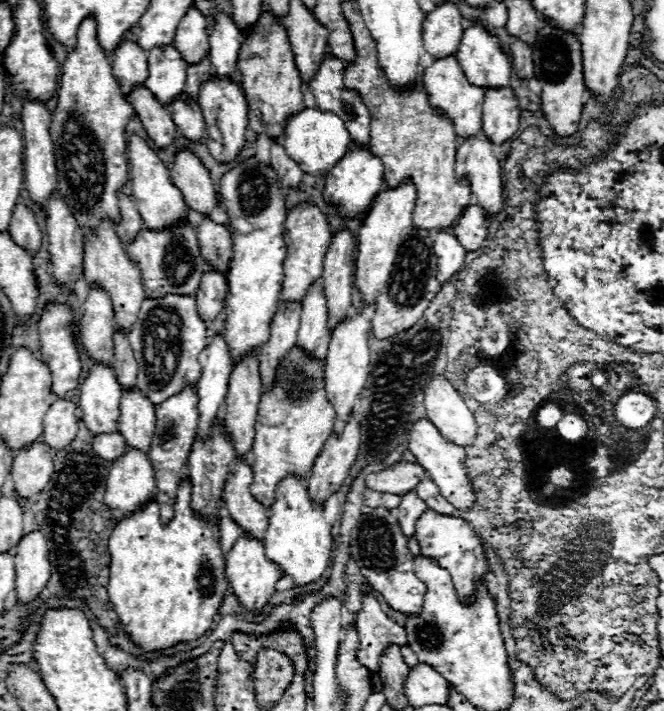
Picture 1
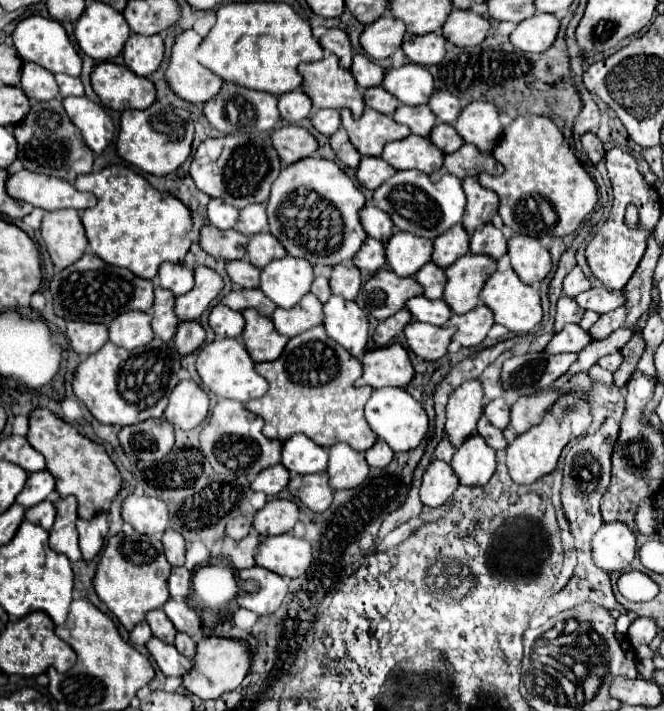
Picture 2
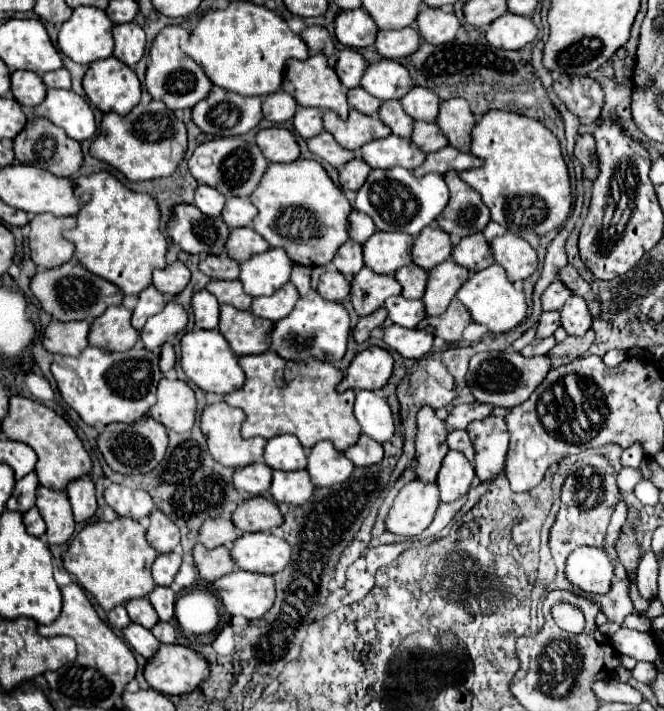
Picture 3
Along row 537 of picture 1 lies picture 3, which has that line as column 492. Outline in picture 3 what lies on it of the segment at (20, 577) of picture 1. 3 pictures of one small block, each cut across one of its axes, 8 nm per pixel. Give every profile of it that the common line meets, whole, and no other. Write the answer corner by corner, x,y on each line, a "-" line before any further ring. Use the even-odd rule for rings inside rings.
504,14
498,20
494,20
486,32
486,38
496,48
506,50
518,50
526,44
532,44
538,36
538,28
534,26
532,18
518,16
518,14

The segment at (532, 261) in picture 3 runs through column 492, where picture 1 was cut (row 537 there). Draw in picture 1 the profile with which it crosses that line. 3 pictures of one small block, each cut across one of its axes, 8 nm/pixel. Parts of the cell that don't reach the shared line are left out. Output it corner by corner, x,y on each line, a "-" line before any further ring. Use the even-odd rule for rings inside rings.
242,534
236,544
232,546
232,550
226,556
226,576
230,580
230,586
234,590
234,594
238,596
238,600
254,614
260,614
262,608
268,604
268,598
274,594
274,586
280,578
280,570
274,562
270,562
264,554
264,544
252,536

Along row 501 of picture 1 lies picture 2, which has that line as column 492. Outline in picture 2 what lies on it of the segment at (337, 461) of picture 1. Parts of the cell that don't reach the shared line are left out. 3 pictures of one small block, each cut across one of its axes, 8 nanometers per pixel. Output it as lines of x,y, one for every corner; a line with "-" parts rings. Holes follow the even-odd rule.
480,304
476,310
472,310
468,314
462,314
462,316
452,314
450,320
446,322
446,326
456,326
458,328
456,334
454,334
454,340
460,342
466,348
478,346
486,338
492,324
494,324
494,314
484,304

